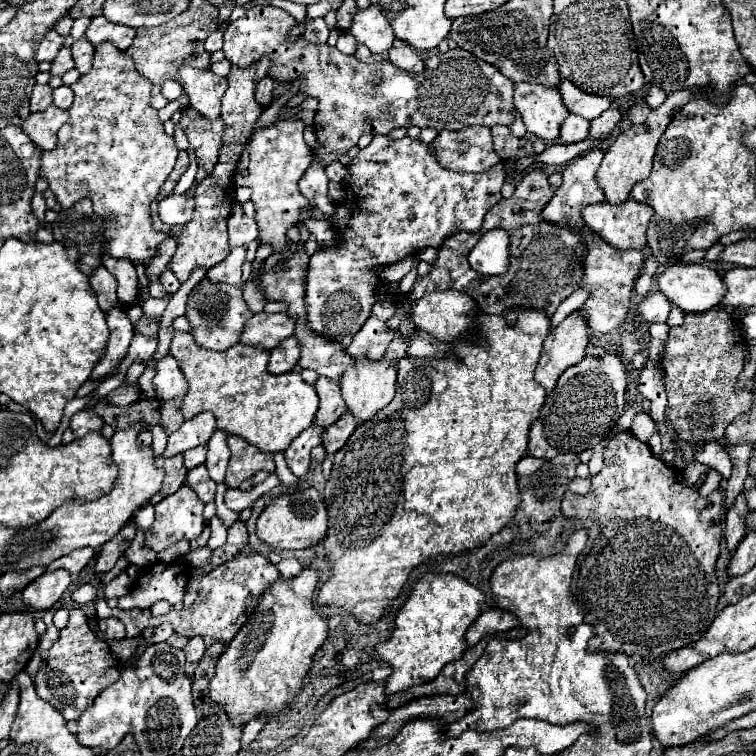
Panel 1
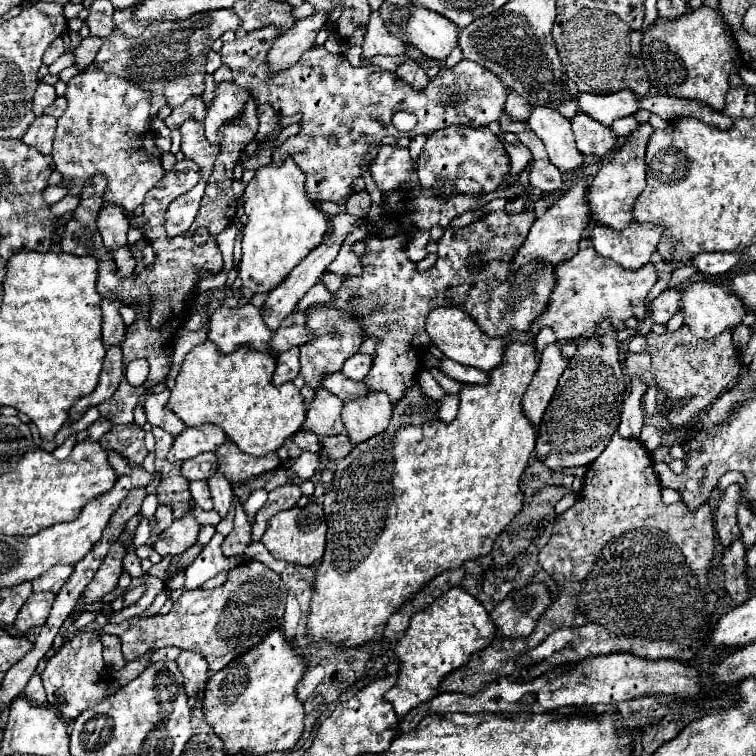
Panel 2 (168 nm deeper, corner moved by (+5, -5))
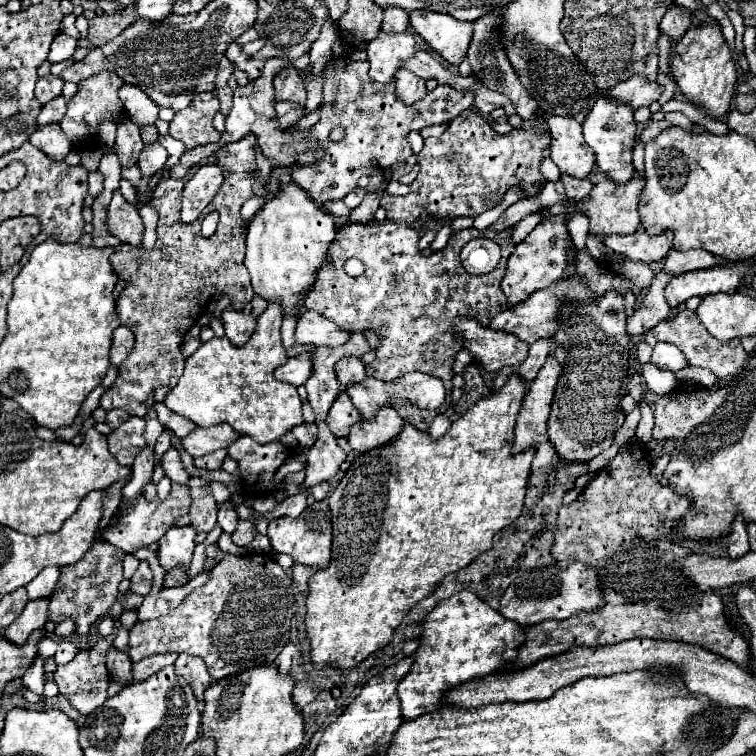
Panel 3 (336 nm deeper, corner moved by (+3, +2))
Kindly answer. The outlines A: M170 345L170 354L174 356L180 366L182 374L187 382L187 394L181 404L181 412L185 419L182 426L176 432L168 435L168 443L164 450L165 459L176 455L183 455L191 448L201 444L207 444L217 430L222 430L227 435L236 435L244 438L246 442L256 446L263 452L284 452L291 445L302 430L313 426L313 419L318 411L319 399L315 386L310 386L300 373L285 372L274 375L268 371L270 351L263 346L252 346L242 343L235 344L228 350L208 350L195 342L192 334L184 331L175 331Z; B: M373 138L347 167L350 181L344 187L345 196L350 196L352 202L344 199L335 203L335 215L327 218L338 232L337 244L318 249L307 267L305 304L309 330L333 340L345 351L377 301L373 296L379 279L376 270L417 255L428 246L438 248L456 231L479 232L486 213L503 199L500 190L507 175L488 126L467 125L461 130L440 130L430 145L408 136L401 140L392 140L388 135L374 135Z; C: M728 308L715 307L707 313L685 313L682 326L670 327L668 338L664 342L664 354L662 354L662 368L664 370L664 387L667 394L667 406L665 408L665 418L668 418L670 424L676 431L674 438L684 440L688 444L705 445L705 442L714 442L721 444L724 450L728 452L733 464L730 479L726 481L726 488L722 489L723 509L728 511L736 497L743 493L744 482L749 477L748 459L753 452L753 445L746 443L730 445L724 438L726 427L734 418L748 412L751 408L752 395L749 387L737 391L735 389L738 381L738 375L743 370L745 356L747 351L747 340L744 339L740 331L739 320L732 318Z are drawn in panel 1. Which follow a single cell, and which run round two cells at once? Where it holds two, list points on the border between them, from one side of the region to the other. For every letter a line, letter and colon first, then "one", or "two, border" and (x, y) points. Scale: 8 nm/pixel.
A: two, border (185, 420), (200, 411), (208, 410), (215, 418), (219, 428)
B: two, border (429, 145), (428, 148), (435, 155), (435, 159), (447, 169), (480, 172), (503, 162)
C: one

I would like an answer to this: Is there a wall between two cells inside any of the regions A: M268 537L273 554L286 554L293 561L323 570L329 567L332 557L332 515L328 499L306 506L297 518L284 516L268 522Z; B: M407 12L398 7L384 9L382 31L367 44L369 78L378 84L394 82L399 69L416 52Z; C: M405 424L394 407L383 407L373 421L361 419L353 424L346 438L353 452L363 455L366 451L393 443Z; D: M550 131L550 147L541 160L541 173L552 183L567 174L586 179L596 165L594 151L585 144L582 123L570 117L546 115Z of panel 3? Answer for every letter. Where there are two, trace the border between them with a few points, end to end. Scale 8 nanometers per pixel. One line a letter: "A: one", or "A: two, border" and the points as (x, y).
A: one
B: two, border (408, 30), (401, 33), (381, 31)
C: one
D: two, border (550, 146), (549, 157), (561, 174)

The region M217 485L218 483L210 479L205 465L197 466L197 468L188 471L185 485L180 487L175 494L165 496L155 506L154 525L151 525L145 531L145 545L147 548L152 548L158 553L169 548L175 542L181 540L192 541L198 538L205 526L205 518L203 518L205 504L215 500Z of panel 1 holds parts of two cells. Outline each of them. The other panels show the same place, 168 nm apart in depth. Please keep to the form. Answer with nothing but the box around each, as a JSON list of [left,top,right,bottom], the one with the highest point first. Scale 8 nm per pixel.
[[185,465,218,505],[145,485,205,553]]

